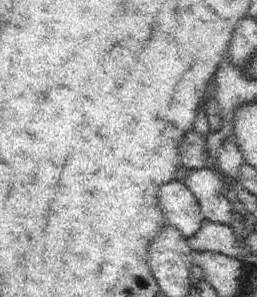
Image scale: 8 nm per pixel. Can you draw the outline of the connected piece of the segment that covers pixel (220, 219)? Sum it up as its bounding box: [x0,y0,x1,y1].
[185,168,233,227]

